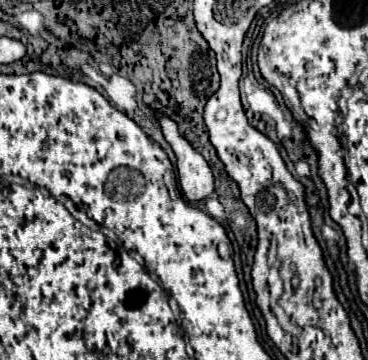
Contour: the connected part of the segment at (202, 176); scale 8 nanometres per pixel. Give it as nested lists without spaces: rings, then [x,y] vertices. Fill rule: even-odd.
[[[159,116],[159,126],[163,130],[165,140],[171,144],[175,156],[177,156],[177,170],[179,170],[179,184],[183,190],[183,196],[189,202],[201,202],[207,200],[213,194],[213,174],[209,164],[201,154],[193,150],[193,146],[179,136],[177,124],[167,118]]]

